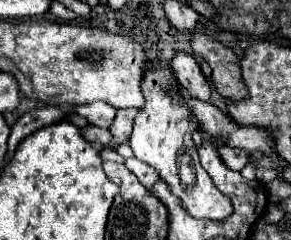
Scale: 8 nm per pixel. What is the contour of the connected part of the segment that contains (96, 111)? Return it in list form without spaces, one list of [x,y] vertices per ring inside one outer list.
[[[92,102],[92,104],[84,104],[84,106],[74,106],[74,112],[84,116],[92,126],[108,128],[110,122],[114,120],[116,108],[112,108],[110,104],[104,104],[104,102]]]

